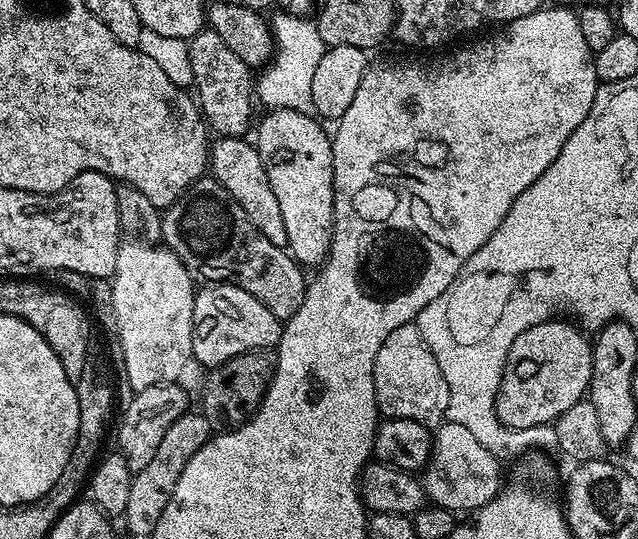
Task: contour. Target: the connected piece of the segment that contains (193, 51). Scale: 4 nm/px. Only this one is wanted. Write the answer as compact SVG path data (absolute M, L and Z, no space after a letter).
M207 26L201 28L200 32L188 41L188 57L192 84L194 89L196 88L194 96L207 127L217 137L247 137L254 124L254 76L246 62L242 62L242 58L238 58L238 54L234 54L234 50L230 50L230 46L222 42L222 38L218 38L215 30Z

